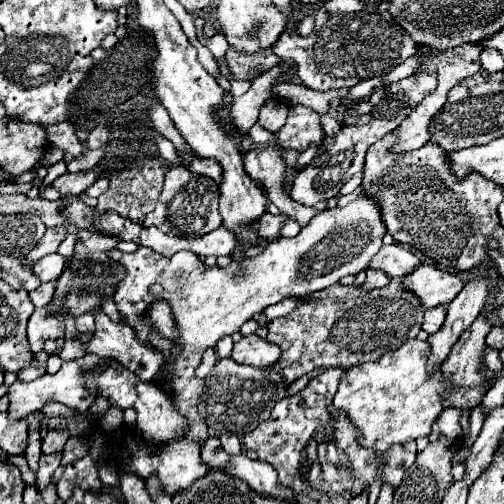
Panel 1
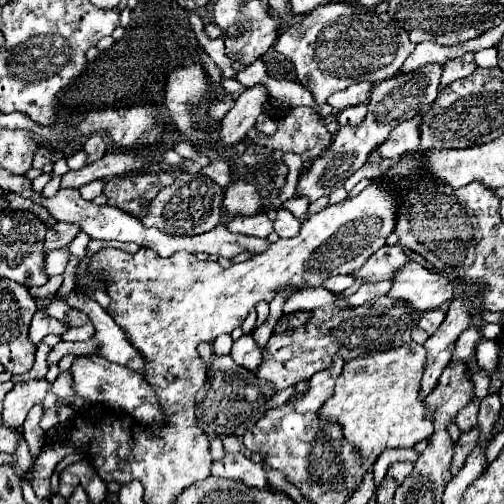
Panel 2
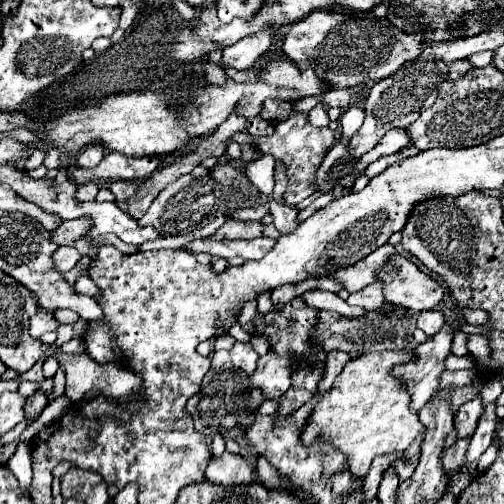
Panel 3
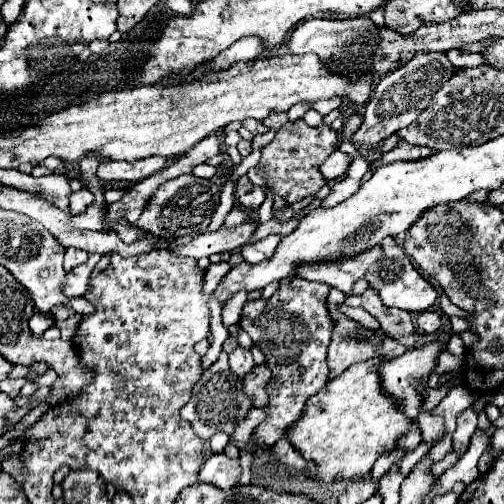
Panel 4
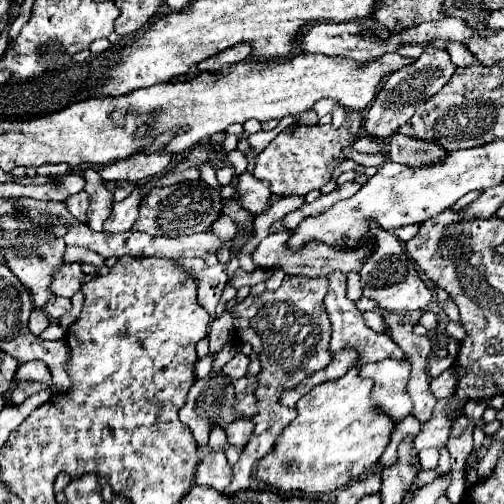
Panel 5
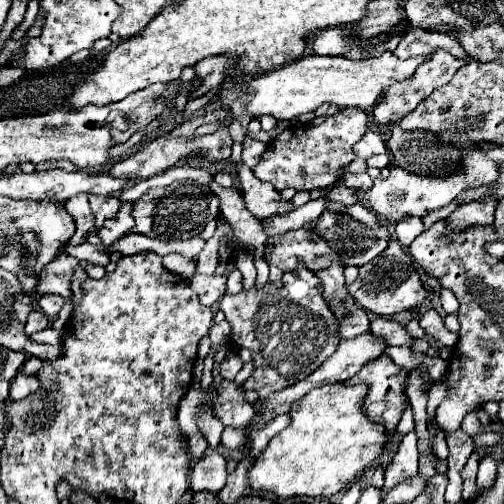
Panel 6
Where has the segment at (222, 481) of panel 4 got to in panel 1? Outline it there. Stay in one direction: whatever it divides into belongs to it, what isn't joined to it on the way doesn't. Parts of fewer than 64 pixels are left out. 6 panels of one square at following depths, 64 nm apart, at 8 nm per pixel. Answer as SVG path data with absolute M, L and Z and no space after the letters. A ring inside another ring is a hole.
M236 454L236 456L230 456L230 464L226 464L220 470L224 470L224 474L244 480L252 490L256 490L262 496L276 496L276 498L294 502L294 492L278 484L278 474L268 462L250 460L246 454Z

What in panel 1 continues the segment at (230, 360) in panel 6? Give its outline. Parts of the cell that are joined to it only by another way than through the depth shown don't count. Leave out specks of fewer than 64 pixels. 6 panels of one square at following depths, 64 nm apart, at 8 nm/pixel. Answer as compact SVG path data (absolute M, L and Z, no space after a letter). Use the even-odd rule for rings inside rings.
M256 334L242 336L232 350L232 360L248 366L268 366L274 364L280 358L280 348L274 344L268 344L268 340L258 338Z

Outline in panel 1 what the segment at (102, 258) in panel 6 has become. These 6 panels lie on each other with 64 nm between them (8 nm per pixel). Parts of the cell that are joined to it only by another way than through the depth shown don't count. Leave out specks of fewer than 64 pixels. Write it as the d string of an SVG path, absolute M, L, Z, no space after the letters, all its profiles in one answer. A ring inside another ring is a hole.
M48 254L44 256L42 260L36 262L34 266L34 274L42 280L42 282L50 282L50 280L56 280L60 276L60 272L64 272L64 256L60 254Z

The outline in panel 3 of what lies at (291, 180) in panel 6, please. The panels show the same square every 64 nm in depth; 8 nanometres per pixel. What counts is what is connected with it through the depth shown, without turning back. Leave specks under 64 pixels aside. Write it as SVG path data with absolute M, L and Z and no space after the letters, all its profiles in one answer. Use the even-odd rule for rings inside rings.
M290 114L288 120L276 124L276 130L272 136L252 136L237 132L232 136L231 141L238 144L243 142L254 144L256 148L260 148L262 154L270 154L274 156L274 160L280 160L284 164L286 176L288 176L288 188L284 192L284 200L286 204L294 206L302 202L304 198L308 198L310 194L314 194L312 180L316 180L316 168L320 166L320 160L324 160L328 148L332 148L336 138L330 128L310 126L306 120L306 114Z

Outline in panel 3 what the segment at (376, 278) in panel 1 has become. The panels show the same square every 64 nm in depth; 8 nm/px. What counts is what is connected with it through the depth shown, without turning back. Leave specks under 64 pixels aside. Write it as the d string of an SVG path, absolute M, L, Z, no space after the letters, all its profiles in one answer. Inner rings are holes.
M378 282L372 284L372 286L368 284L360 292L350 294L346 302L350 306L362 306L364 310L372 310L372 312L386 314L386 302L384 302L384 296L382 296L382 286Z

